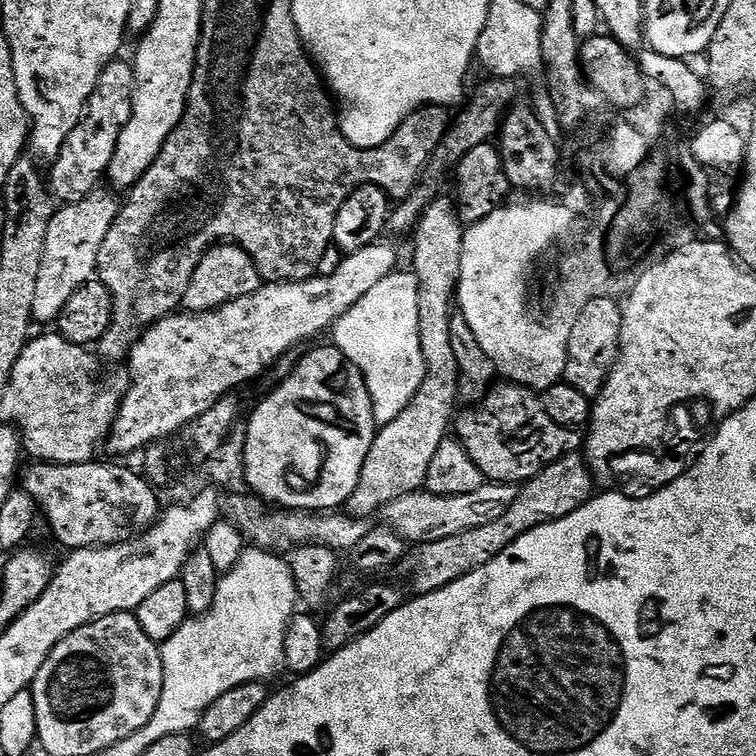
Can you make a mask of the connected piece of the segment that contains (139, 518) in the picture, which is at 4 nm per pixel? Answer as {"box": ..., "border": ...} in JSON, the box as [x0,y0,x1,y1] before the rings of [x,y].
{"box":[23,463,162,549],"border":[[[33,463],[28,473],[25,471],[23,491],[30,493],[36,499],[36,507],[41,513],[48,515],[48,522],[52,532],[65,544],[65,549],[102,548],[110,544],[120,544],[147,532],[162,515],[162,503],[156,497],[156,492],[151,488],[143,475],[139,476],[132,468],[123,468],[120,464],[46,464]]]}

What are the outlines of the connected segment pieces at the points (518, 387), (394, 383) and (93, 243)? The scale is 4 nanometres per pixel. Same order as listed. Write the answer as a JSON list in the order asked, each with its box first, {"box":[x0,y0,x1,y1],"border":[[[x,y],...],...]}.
[{"box":[454,382,582,485],"border":[[[500,382],[488,389],[488,395],[479,401],[478,406],[468,406],[459,413],[454,421],[454,432],[460,445],[474,458],[478,470],[482,470],[485,481],[494,484],[523,485],[534,479],[546,466],[558,462],[563,456],[571,452],[580,452],[582,436],[577,429],[558,426],[546,414],[543,399],[533,389],[525,388],[522,384]]]},{"box":[334,270,424,426],"border":[[[397,270],[382,278],[366,298],[359,300],[334,325],[334,347],[363,374],[372,395],[374,418],[380,426],[394,422],[410,406],[410,400],[418,394],[418,386],[422,386],[424,359],[418,324],[419,302],[415,275],[407,276],[403,270]]]},{"box":[32,192,118,325],"border":[[[91,192],[82,198],[82,202],[66,204],[53,211],[46,250],[42,254],[42,270],[38,270],[38,287],[34,289],[32,318],[37,325],[59,321],[66,302],[70,302],[77,290],[97,275],[98,254],[118,211],[118,200],[116,204],[111,196],[113,193],[108,192]]]}]

